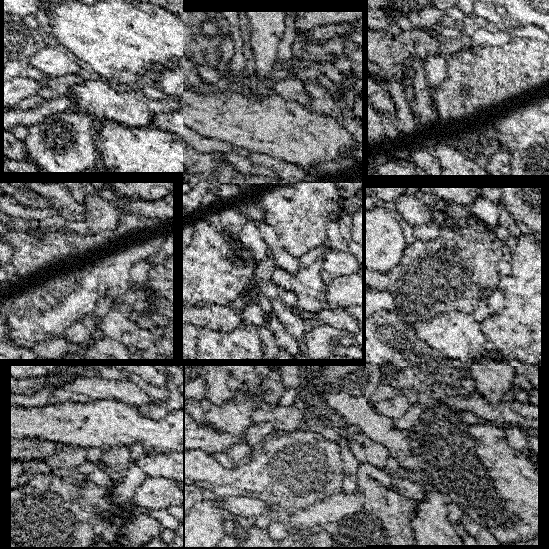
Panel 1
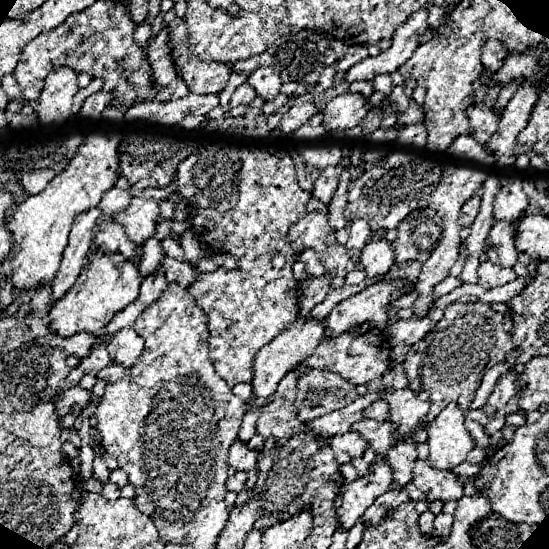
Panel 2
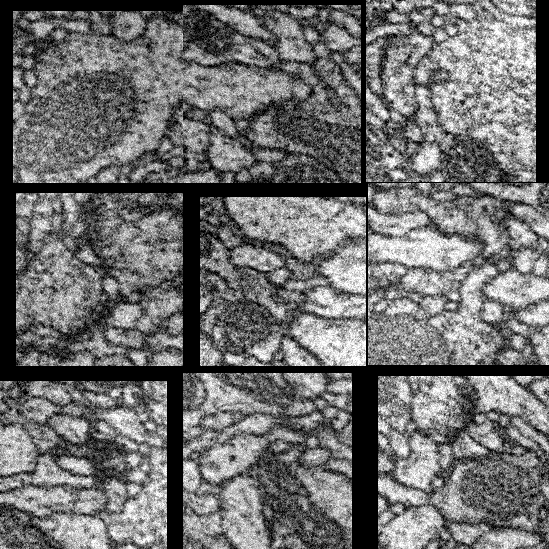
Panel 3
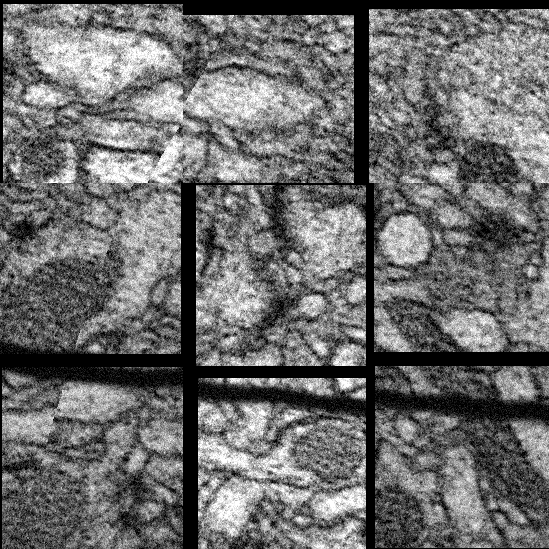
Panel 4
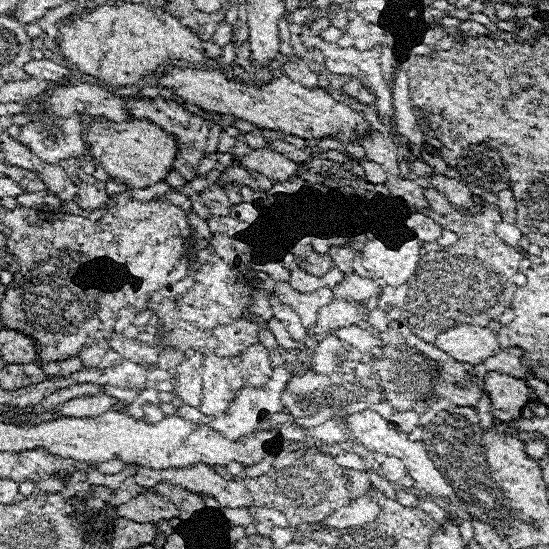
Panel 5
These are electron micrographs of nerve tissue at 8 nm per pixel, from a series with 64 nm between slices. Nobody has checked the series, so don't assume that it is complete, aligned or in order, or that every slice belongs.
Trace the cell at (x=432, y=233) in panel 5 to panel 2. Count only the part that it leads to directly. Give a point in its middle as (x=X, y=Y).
(x=348, y=110)

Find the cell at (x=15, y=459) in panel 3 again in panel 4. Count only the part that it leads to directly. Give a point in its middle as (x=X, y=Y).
(x=405, y=240)

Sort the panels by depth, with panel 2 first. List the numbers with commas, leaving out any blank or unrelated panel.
2, 3, 4, 1, 5

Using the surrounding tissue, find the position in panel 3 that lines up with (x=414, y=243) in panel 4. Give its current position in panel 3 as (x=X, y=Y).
(x=21, y=454)

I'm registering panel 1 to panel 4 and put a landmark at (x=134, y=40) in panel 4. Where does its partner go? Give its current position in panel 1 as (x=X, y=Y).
(x=148, y=13)

